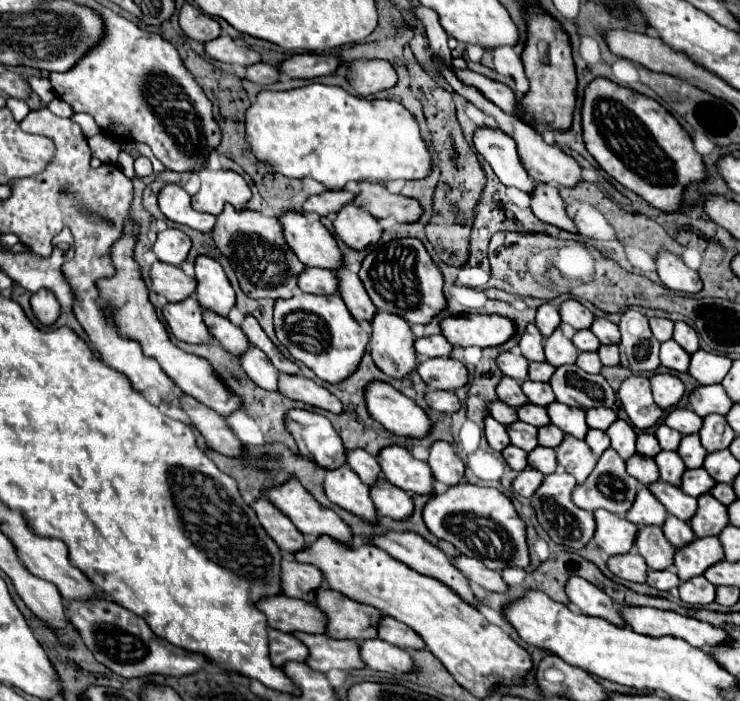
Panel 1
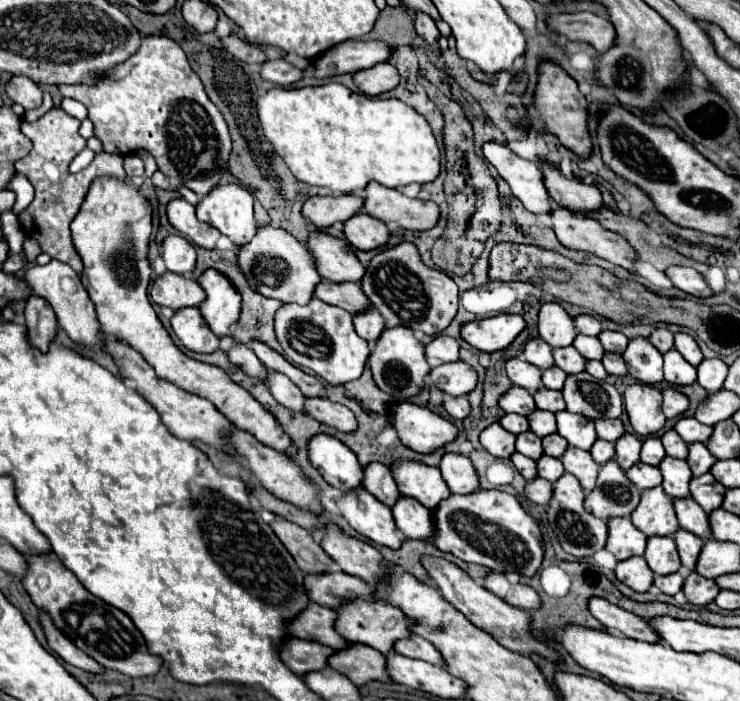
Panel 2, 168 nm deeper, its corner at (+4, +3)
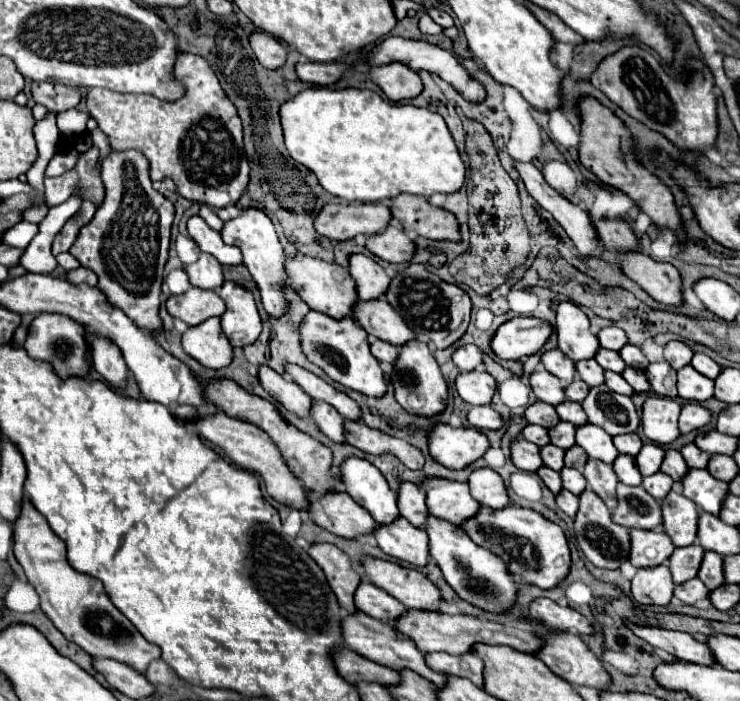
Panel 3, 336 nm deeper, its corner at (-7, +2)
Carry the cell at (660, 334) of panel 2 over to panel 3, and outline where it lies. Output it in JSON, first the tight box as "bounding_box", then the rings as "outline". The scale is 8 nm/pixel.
{"bounding_box":[665,341,693,371],"outline":[[[669,341],[669,343],[665,345],[665,361],[667,361],[675,371],[679,371],[679,369],[683,369],[685,365],[689,365],[689,363],[691,363],[691,357],[693,357],[693,351],[691,351],[685,343],[681,343],[681,341]]]}

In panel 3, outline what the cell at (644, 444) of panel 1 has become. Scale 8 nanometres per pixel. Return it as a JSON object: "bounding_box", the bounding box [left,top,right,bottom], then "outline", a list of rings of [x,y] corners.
{"bounding_box":[661,449,689,483],"outline":[[[669,449],[669,451],[667,451],[667,457],[665,457],[663,465],[661,465],[661,471],[667,473],[675,483],[681,483],[683,477],[685,477],[685,473],[687,473],[687,469],[689,469],[689,467],[687,467],[687,463],[683,461],[683,455],[681,455],[679,451]]]}

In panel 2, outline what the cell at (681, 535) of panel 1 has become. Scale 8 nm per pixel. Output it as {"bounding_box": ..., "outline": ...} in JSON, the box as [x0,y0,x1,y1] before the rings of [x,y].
{"bounding_box":[674,528,704,570],"outline":[[[678,528],[678,532],[674,534],[674,542],[676,542],[676,548],[678,548],[678,554],[680,554],[680,560],[686,568],[694,570],[694,564],[696,564],[696,556],[700,552],[700,548],[704,546],[704,540],[688,530],[682,530]]]}

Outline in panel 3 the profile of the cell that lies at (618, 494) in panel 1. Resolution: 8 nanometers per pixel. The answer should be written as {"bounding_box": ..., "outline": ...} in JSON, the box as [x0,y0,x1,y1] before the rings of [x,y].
{"bounding_box":[613,485,661,529],"outline":[[[617,485],[617,509],[613,521],[627,529],[655,529],[661,527],[661,505],[643,487]]]}

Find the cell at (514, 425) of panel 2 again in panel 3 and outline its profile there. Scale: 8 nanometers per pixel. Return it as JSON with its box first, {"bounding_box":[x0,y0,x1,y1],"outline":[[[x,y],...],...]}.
{"bounding_box":[523,425,551,447],"outline":[[[527,425],[527,427],[523,429],[523,439],[535,443],[537,447],[545,447],[545,445],[551,443],[551,441],[549,441],[549,435],[547,435],[547,429],[543,429],[543,427],[539,427],[539,425]]]}

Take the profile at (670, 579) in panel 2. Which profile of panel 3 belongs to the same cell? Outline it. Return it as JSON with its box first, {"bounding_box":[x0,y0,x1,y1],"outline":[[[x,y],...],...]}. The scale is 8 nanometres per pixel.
{"bounding_box":[675,577,711,605],"outline":[[[697,577],[691,579],[691,581],[687,581],[687,583],[683,583],[683,585],[675,587],[675,597],[681,599],[685,605],[695,605],[701,599],[709,599],[709,593],[711,591]]]}

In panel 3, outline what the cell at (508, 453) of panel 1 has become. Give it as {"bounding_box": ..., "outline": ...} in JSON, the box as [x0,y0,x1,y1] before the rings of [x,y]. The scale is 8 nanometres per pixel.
{"bounding_box":[537,467,563,495],"outline":[[[541,467],[539,471],[537,471],[537,475],[543,479],[543,483],[551,489],[551,493],[553,495],[557,495],[561,489],[563,489],[563,481],[561,481],[561,475],[559,473],[555,473],[553,469],[547,469],[547,467]]]}

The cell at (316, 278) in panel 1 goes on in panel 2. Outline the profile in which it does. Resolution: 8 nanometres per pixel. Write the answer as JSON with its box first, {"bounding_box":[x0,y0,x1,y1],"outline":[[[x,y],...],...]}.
{"bounding_box":[314,280,370,312],"outline":[[[322,280],[320,284],[316,284],[314,288],[314,296],[324,300],[326,304],[334,304],[344,308],[346,312],[362,312],[364,308],[370,306],[370,300],[364,296],[364,292],[352,284],[352,282],[344,282],[344,284],[336,284],[336,282],[328,282]]]}

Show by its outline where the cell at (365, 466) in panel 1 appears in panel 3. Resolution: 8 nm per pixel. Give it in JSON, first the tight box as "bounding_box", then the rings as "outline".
{"bounding_box":[399,483,429,529],"outline":[[[401,483],[399,511],[407,521],[411,521],[411,525],[423,529],[427,525],[427,517],[429,517],[429,509],[427,509],[427,503],[425,503],[425,493],[413,483]]]}

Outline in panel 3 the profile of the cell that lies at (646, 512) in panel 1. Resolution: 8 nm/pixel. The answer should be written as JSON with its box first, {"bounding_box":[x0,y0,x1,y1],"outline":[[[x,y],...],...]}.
{"bounding_box":[663,489,701,547],"outline":[[[673,489],[663,501],[663,529],[673,539],[675,547],[693,545],[697,539],[697,521],[701,509]]]}

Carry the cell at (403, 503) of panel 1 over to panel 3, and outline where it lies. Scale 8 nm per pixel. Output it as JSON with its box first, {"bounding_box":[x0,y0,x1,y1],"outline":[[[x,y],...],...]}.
{"bounding_box":[425,517,519,615],"outline":[[[429,517],[425,531],[429,535],[431,559],[439,565],[445,581],[463,601],[483,611],[499,613],[499,615],[507,613],[515,605],[519,585],[509,573],[505,561],[501,561],[489,549],[483,549],[477,543],[473,543],[471,537],[461,527],[451,525],[449,521],[439,521],[437,517]]]}

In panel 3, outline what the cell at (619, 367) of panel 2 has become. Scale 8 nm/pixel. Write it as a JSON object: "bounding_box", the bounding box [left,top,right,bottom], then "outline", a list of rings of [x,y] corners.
{"bounding_box":[623,367,651,393],"outline":[[[627,367],[627,369],[623,371],[623,379],[625,379],[637,393],[651,393],[651,385],[649,385],[649,381],[647,381],[647,377],[645,377],[643,371],[637,371],[637,369]]]}

